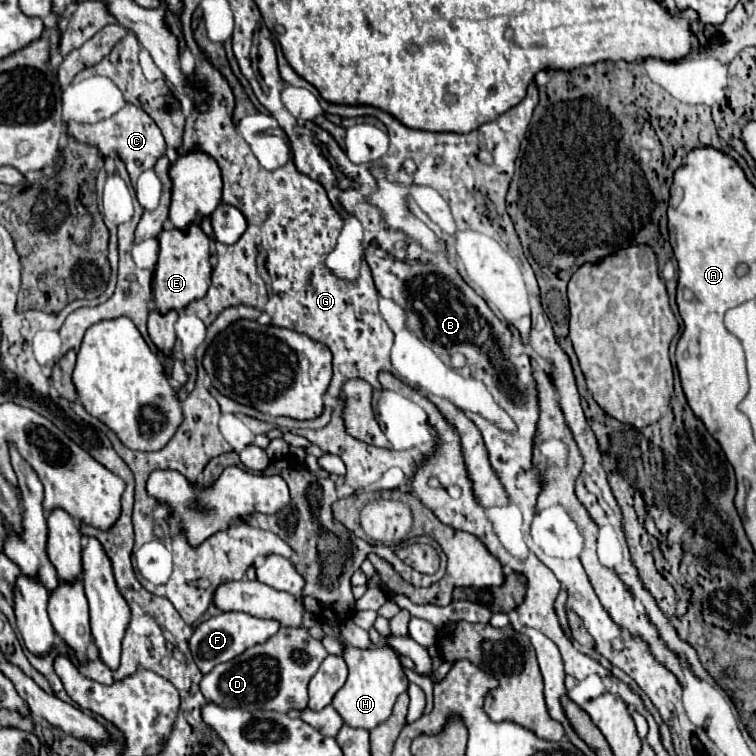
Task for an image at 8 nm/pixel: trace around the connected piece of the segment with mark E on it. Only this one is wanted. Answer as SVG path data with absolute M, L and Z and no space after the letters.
M191 225L189 233L177 229L163 231L159 235L159 261L155 267L155 309L165 315L169 311L181 311L191 301L205 297L211 285L211 255L209 239L199 225Z

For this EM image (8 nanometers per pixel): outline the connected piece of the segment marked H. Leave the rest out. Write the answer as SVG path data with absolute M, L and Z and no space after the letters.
M347 647L343 659L349 667L349 677L345 685L335 693L331 705L337 709L345 725L371 731L391 715L397 695L407 691L409 681L401 671L399 657L387 647L377 647L377 649Z

